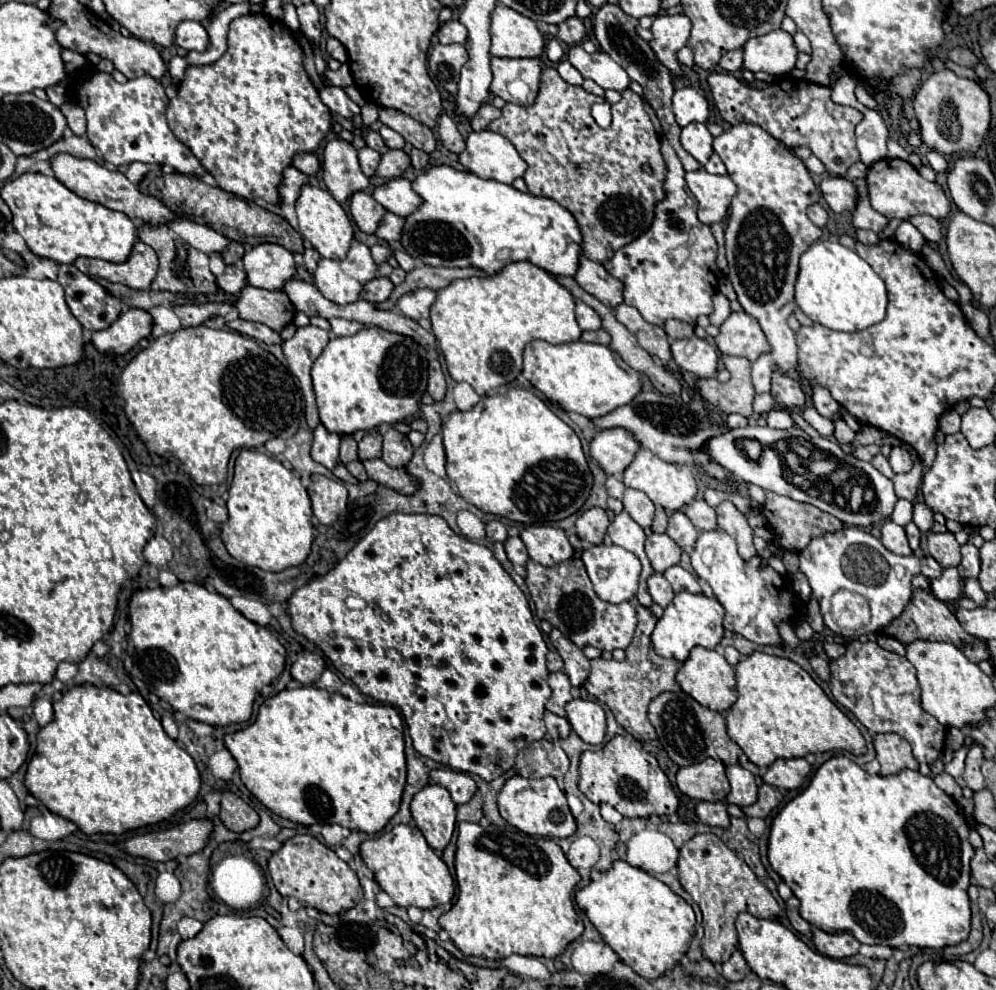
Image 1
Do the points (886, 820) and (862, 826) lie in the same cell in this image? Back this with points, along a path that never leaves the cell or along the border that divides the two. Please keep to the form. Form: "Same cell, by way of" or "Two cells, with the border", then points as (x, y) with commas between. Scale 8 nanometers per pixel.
Same cell, by way of (874, 826)

